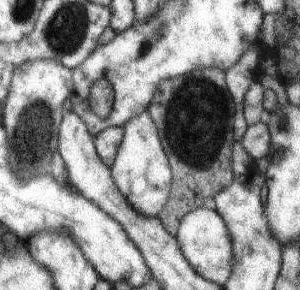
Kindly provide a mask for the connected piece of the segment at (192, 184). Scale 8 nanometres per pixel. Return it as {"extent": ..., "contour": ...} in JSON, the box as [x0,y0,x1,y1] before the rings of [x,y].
{"extent":[147,68,237,236],"contour":[[[203,68],[161,80],[147,106],[147,112],[157,126],[161,146],[173,170],[171,196],[157,218],[171,236],[177,236],[179,222],[187,212],[203,208],[205,198],[215,198],[235,180],[233,144],[237,104],[227,88],[225,72],[219,68]]]}

